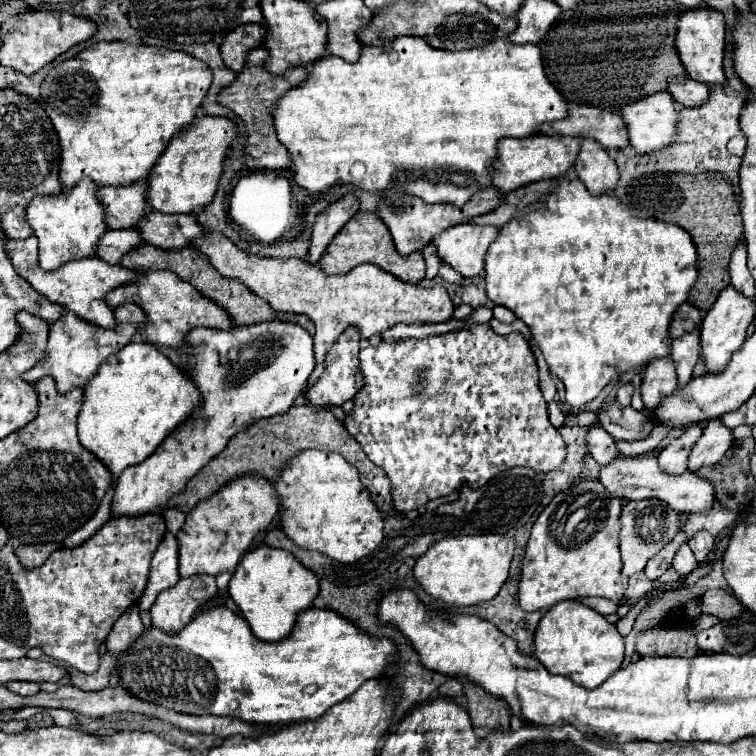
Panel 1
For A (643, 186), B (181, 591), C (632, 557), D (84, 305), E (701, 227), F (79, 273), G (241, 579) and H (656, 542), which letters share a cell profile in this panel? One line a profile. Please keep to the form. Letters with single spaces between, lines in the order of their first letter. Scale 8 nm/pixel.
A E
B
C H
D F
G

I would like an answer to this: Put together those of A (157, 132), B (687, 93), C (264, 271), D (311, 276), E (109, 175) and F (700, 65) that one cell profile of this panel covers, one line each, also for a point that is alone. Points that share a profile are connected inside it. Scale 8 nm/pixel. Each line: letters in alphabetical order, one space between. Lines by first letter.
A E
B
C D
F

